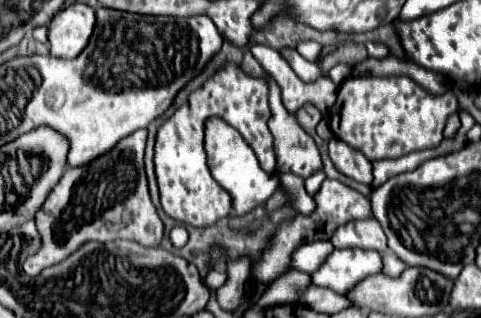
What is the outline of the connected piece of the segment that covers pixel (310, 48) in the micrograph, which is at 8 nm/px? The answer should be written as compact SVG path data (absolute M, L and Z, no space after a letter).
M309 40L305 41L305 43L298 43L296 50L300 55L303 55L307 61L317 61L317 59L319 59L319 53L321 53L321 45Z

